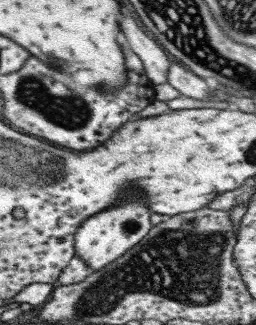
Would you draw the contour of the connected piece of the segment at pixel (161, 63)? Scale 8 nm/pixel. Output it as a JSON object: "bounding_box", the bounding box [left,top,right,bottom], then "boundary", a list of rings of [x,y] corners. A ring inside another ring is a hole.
{"bounding_box":[119,16,170,86],"boundary":[[[123,16],[119,20],[122,40],[139,57],[144,75],[153,86],[166,82],[166,72],[170,61],[155,40],[145,36],[133,18]]]}

